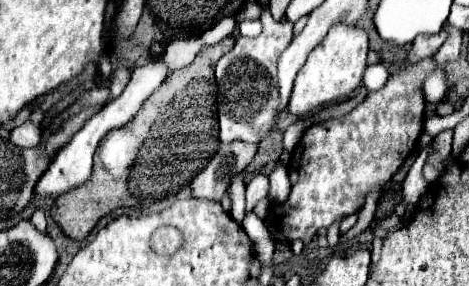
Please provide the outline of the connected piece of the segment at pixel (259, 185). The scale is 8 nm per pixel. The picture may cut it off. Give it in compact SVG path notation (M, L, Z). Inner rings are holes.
M255 175L249 185L247 185L247 211L253 211L253 207L261 201L261 199L267 199L267 193L269 193L269 177L267 175Z

